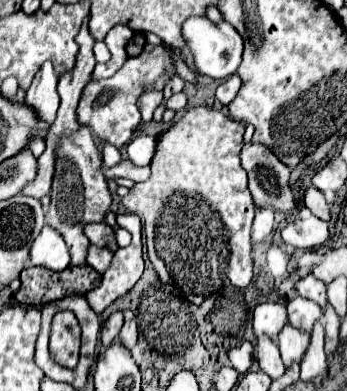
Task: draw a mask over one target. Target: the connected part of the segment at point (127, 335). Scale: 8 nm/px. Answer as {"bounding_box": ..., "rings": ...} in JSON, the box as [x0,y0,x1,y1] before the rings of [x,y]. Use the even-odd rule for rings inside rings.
{"bounding_box":[121,311,137,349],"rings":[[[125,311],[123,315],[125,315],[125,325],[121,329],[121,343],[125,343],[127,349],[133,349],[133,345],[137,343],[137,321],[131,311]]]}

